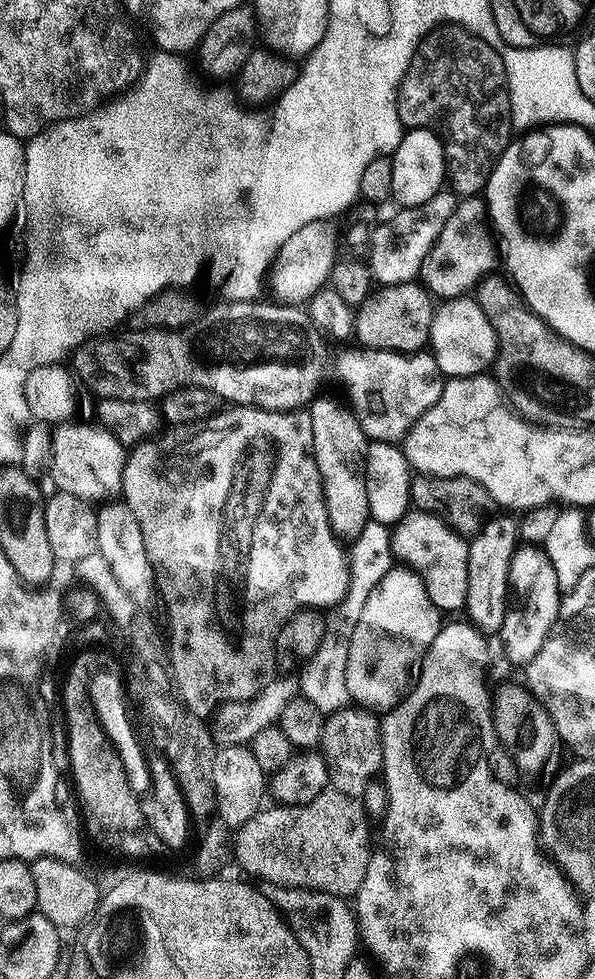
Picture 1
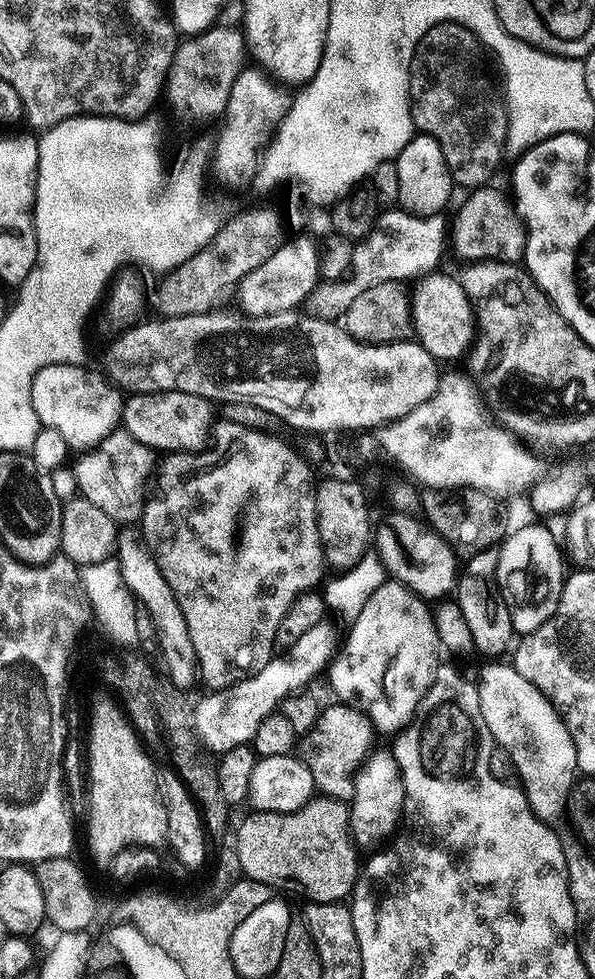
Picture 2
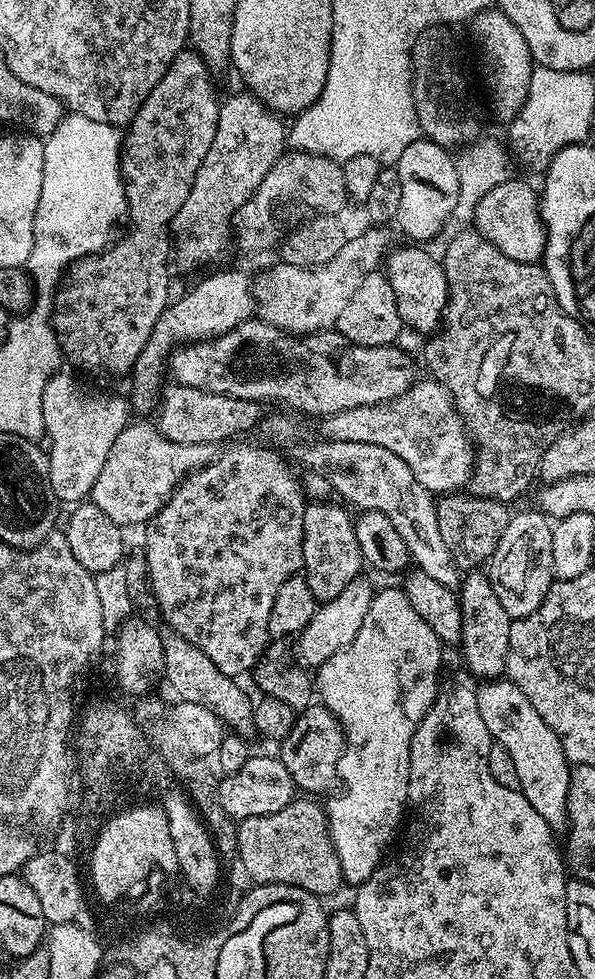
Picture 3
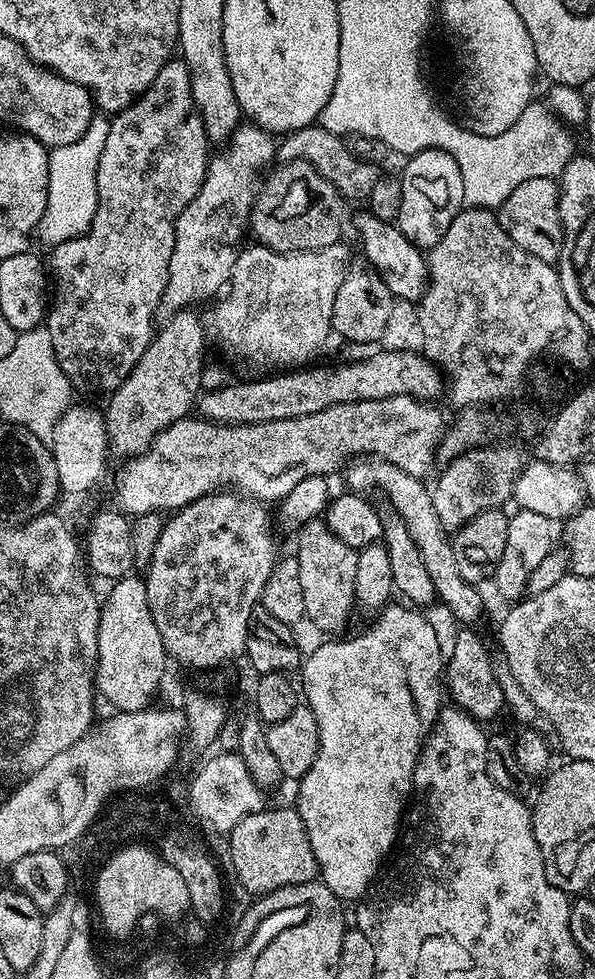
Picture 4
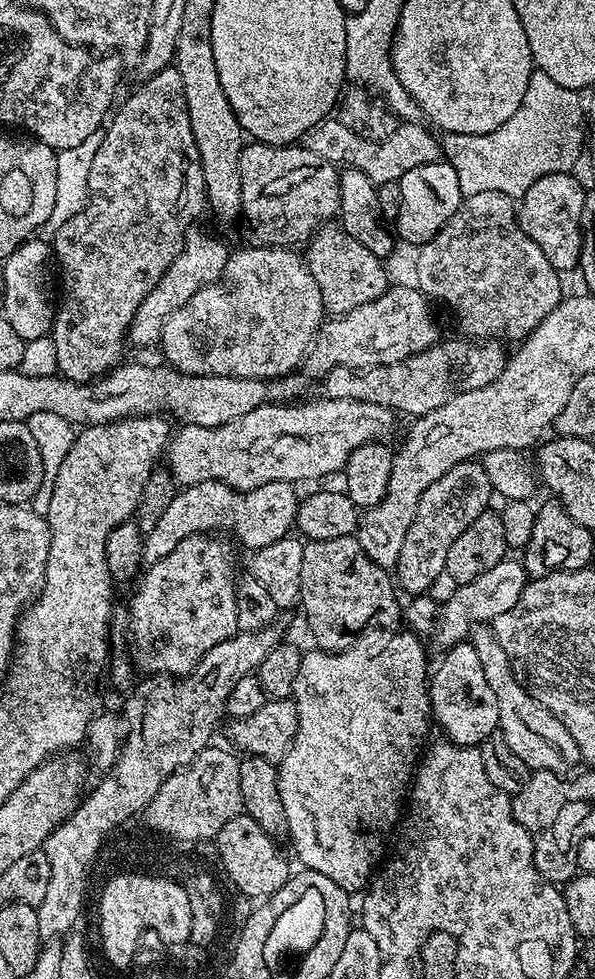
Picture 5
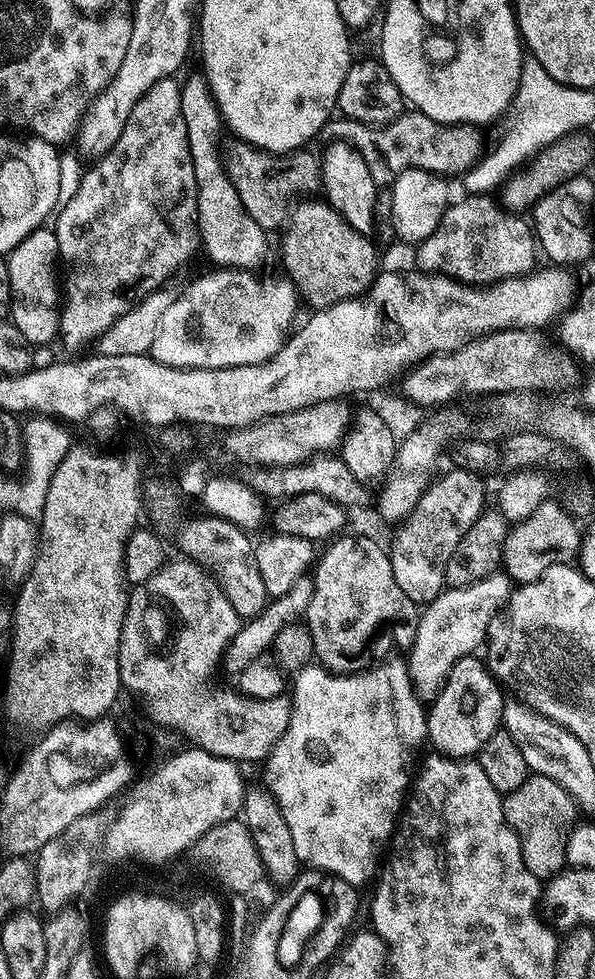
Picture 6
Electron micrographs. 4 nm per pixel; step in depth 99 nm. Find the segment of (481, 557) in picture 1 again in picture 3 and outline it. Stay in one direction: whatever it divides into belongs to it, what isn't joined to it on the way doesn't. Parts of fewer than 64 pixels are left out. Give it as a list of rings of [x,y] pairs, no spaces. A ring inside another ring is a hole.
[[[472,570],[461,579],[458,589],[461,606],[461,640],[458,645],[463,657],[463,667],[474,675],[481,676],[487,682],[503,677],[508,670],[508,647],[510,646],[510,626],[506,610],[502,610],[502,602],[498,602],[498,594],[494,594],[494,586],[483,571]]]

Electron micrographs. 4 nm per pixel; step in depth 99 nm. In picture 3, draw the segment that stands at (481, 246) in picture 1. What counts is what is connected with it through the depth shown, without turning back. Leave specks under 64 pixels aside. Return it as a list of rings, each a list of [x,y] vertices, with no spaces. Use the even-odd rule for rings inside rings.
[[[509,178],[477,202],[474,213],[475,231],[481,232],[506,258],[523,264],[540,264],[544,259],[546,230],[540,217],[540,198],[537,189],[524,180]]]

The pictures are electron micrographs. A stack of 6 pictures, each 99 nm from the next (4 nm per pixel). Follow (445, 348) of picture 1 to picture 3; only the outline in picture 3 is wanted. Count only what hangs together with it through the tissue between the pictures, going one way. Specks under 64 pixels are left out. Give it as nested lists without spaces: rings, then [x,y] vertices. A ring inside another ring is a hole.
[[[393,247],[386,257],[382,271],[388,277],[390,290],[394,290],[394,298],[398,301],[401,325],[405,329],[413,328],[416,332],[432,334],[439,329],[448,305],[448,283],[444,265],[431,257],[427,247],[408,247],[412,248]]]

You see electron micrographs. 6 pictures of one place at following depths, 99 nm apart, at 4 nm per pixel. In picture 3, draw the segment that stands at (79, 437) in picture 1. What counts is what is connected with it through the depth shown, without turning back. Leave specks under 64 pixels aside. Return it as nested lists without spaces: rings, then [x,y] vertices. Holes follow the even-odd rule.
[[[132,422],[118,434],[90,495],[91,503],[121,526],[147,525],[187,476],[205,468],[218,455],[211,444],[170,442],[170,438],[166,438],[159,428],[148,424]]]

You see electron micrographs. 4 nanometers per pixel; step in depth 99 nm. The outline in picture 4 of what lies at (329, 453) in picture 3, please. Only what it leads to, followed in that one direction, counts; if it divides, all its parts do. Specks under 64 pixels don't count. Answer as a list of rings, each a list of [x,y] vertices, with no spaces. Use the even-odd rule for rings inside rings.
[[[361,456],[353,459],[348,470],[345,469],[347,487],[358,494],[367,493],[368,488],[384,488],[389,507],[393,508],[404,520],[411,539],[416,542],[422,562],[436,587],[439,603],[445,604],[453,611],[458,621],[465,625],[475,625],[475,620],[484,612],[484,600],[480,597],[480,588],[466,582],[459,573],[458,562],[455,561],[454,550],[447,531],[438,521],[435,513],[431,489],[417,476],[406,474],[398,466],[378,458],[377,456]]]

